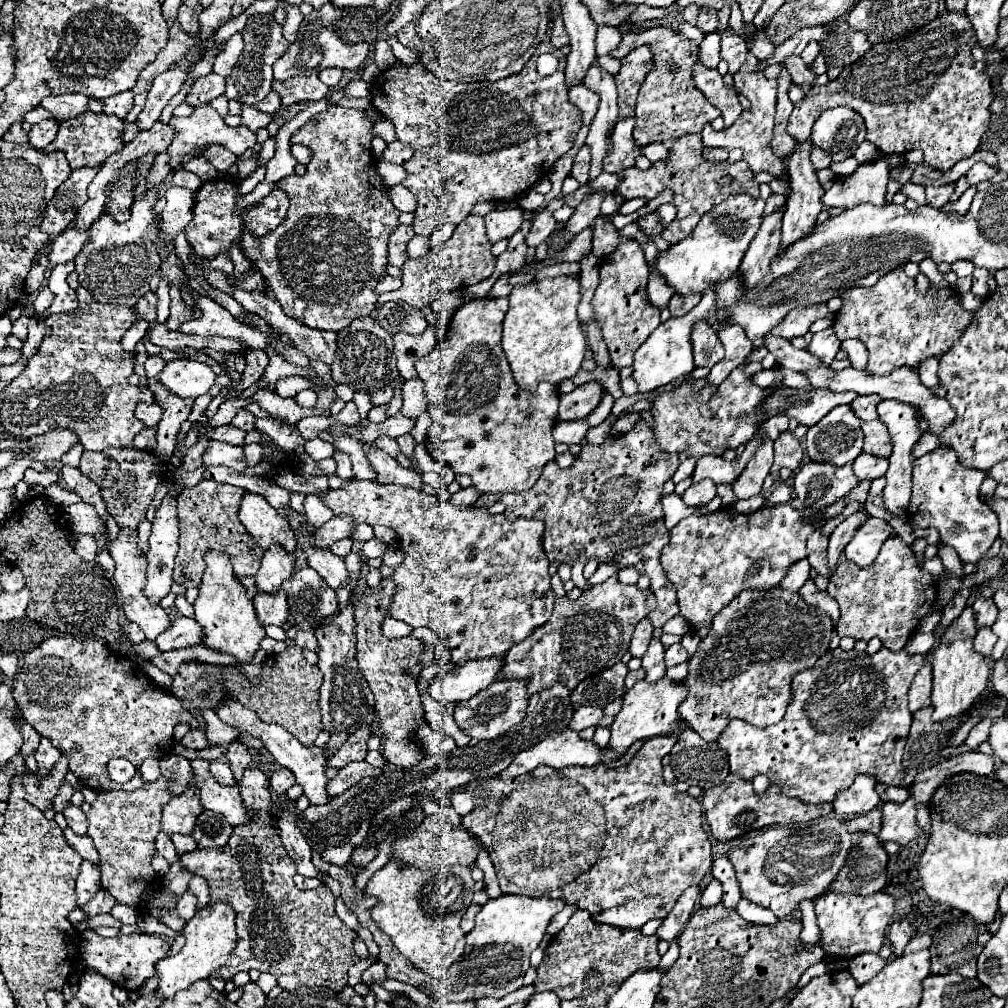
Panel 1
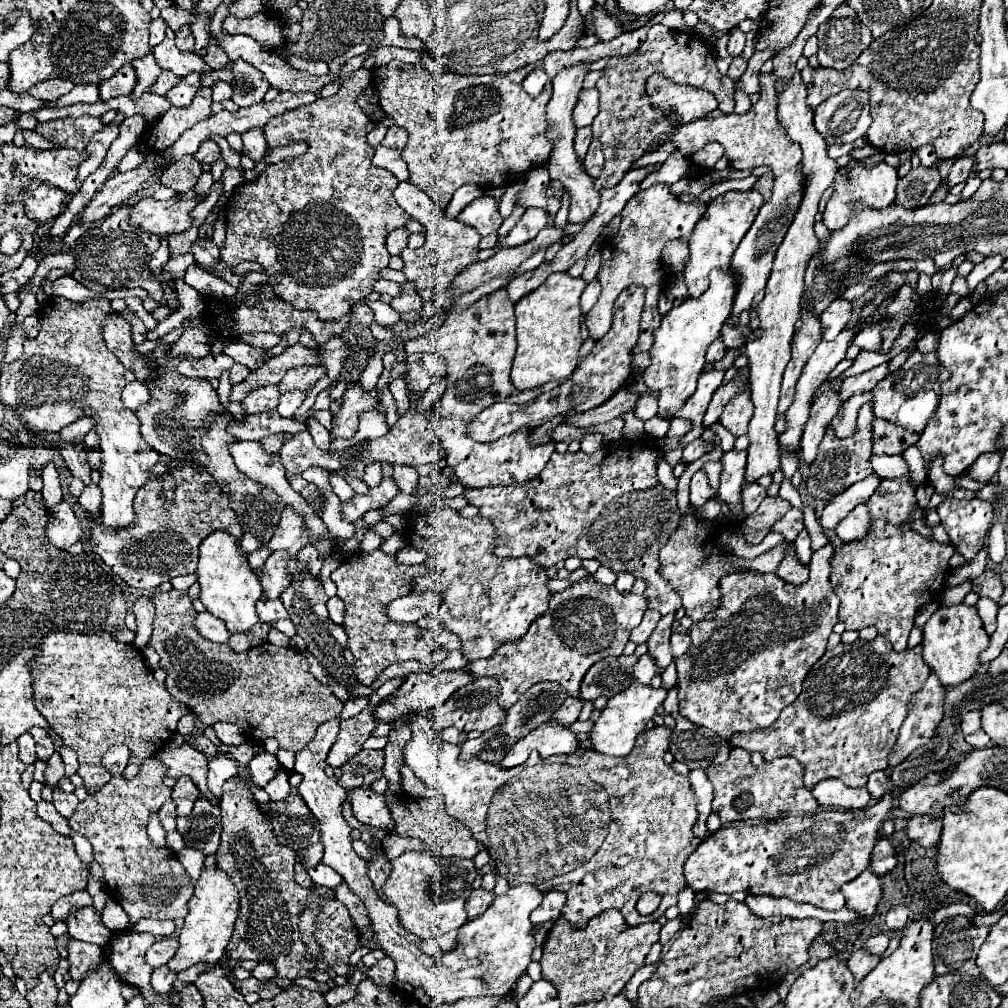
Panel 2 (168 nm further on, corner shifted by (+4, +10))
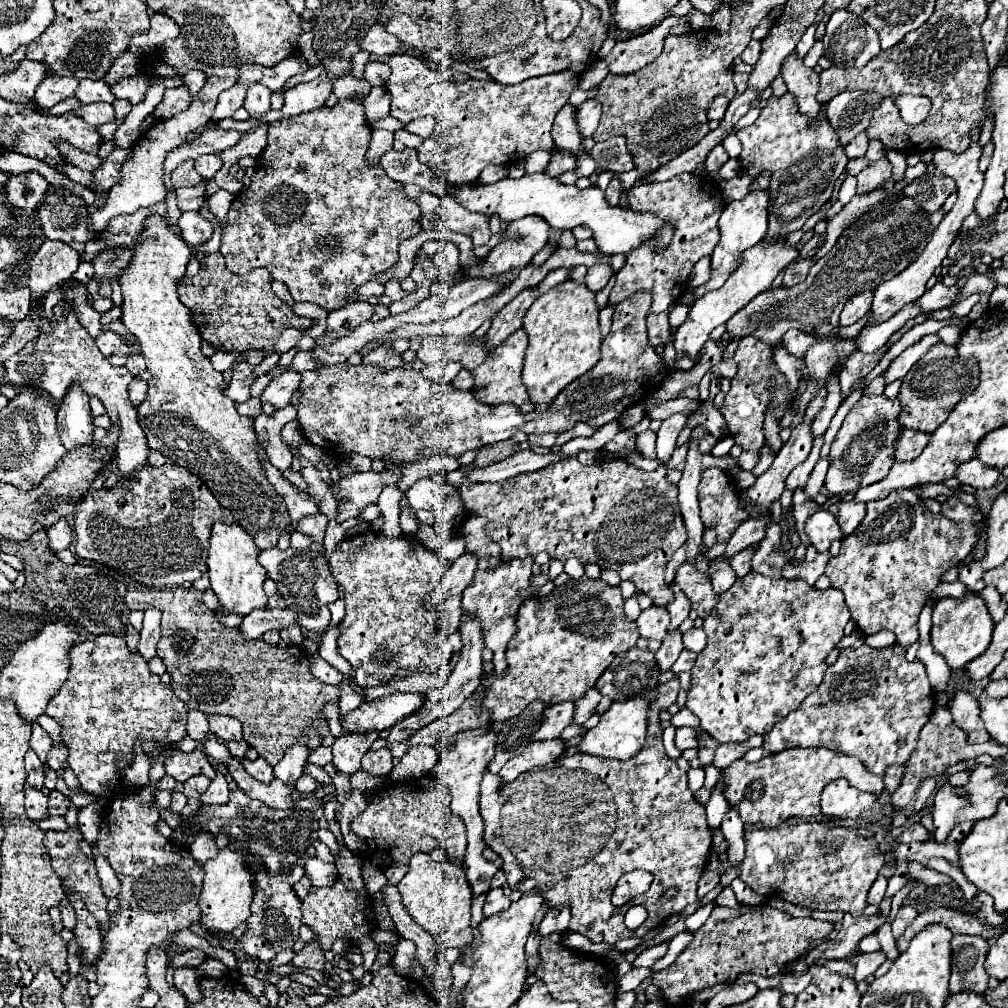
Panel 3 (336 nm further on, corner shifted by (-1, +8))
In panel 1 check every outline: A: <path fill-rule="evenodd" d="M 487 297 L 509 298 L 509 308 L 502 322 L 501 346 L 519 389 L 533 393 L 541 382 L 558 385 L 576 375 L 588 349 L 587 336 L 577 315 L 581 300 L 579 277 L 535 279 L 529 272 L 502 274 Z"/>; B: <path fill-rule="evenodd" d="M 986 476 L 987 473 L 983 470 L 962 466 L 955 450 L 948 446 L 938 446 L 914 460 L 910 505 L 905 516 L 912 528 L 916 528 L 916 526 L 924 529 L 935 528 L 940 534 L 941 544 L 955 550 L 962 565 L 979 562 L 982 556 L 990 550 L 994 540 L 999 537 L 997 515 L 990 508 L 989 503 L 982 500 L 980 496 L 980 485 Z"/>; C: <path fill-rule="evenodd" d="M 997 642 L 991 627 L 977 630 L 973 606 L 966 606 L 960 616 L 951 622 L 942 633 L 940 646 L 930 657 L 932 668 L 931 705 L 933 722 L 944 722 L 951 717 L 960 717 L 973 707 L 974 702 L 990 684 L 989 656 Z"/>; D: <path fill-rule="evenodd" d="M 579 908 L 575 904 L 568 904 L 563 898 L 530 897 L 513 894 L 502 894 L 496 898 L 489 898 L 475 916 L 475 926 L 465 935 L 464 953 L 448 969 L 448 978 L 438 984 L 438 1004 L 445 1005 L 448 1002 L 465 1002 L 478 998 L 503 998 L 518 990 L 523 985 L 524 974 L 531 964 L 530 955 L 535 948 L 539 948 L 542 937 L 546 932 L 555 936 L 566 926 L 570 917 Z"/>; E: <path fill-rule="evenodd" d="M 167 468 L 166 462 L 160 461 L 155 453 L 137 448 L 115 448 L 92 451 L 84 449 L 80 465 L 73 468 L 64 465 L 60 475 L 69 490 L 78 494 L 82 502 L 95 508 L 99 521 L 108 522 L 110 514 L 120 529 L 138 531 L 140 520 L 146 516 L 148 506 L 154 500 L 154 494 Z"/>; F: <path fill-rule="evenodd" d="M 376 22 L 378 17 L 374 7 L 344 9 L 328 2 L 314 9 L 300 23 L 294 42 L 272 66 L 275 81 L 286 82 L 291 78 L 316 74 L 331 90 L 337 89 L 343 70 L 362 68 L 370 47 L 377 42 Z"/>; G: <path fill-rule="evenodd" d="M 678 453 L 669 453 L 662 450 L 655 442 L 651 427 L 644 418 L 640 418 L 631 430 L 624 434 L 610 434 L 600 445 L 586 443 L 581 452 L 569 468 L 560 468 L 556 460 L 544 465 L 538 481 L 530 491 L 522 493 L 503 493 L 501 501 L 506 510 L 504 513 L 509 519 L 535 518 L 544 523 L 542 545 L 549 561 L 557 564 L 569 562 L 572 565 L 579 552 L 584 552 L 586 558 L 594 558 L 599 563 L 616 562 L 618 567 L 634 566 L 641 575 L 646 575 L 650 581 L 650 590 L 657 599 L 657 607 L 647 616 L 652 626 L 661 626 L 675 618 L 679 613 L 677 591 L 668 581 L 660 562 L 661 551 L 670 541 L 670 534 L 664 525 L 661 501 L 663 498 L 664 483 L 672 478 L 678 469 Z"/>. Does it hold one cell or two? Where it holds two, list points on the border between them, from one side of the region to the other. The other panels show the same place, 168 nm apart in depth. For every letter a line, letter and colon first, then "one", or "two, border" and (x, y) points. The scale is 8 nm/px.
A: two, border (534, 279), (517, 284), (509, 292), (508, 296)
B: one
C: two, border (977, 630), (973, 637), (972, 648), (977, 653), (981, 653), (987, 660)
D: two, border (567, 903), (549, 920), (546, 928), (547, 931)
E: two, border (79, 467), (99, 489), (104, 507), (109, 514)
F: two, border (343, 69), (330, 66), (325, 67), (316, 74)
G: one

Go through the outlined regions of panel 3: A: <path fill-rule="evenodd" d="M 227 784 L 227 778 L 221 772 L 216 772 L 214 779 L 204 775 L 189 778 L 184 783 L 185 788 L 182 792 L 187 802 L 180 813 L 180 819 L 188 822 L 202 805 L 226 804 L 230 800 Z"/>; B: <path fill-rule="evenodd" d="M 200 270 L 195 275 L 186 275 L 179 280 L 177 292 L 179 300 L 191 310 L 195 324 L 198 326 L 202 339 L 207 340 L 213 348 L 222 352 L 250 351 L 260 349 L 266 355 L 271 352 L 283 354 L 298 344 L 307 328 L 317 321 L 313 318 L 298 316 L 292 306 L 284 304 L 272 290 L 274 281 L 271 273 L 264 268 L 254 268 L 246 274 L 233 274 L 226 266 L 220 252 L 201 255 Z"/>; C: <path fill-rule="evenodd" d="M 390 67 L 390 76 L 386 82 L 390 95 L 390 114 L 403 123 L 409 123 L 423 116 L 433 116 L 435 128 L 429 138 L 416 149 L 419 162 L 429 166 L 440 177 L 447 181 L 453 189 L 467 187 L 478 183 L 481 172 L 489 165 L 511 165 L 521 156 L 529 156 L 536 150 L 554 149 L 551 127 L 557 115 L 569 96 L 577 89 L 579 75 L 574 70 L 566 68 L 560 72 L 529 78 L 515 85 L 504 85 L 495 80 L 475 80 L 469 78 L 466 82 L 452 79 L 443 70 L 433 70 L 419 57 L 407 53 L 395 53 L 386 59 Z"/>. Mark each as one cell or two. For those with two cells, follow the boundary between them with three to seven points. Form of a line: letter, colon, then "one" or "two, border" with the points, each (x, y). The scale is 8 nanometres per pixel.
A: two, border (212, 779), (199, 796), (199, 801), (202, 804)
B: two, border (304, 332), (295, 327), (288, 327), (278, 337), (272, 346), (272, 351)
C: one

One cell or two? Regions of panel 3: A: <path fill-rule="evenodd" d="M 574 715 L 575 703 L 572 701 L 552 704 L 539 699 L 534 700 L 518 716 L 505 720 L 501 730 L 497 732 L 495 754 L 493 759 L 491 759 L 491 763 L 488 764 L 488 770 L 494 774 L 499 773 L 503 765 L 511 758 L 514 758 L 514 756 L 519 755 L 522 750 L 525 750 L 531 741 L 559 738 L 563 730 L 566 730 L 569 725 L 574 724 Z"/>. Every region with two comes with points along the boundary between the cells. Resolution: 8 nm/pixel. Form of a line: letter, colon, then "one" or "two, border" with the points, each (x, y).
A: two, border (552, 704), (543, 713), (542, 721), (535, 730), (532, 740)

